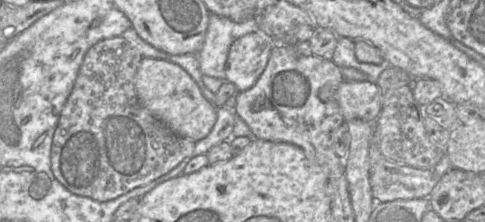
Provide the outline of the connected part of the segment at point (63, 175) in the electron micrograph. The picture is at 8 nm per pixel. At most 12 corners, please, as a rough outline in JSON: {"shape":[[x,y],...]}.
{"shape":[[90,47],[53,136],[71,193],[116,199],[193,152],[141,105],[143,56]]}

